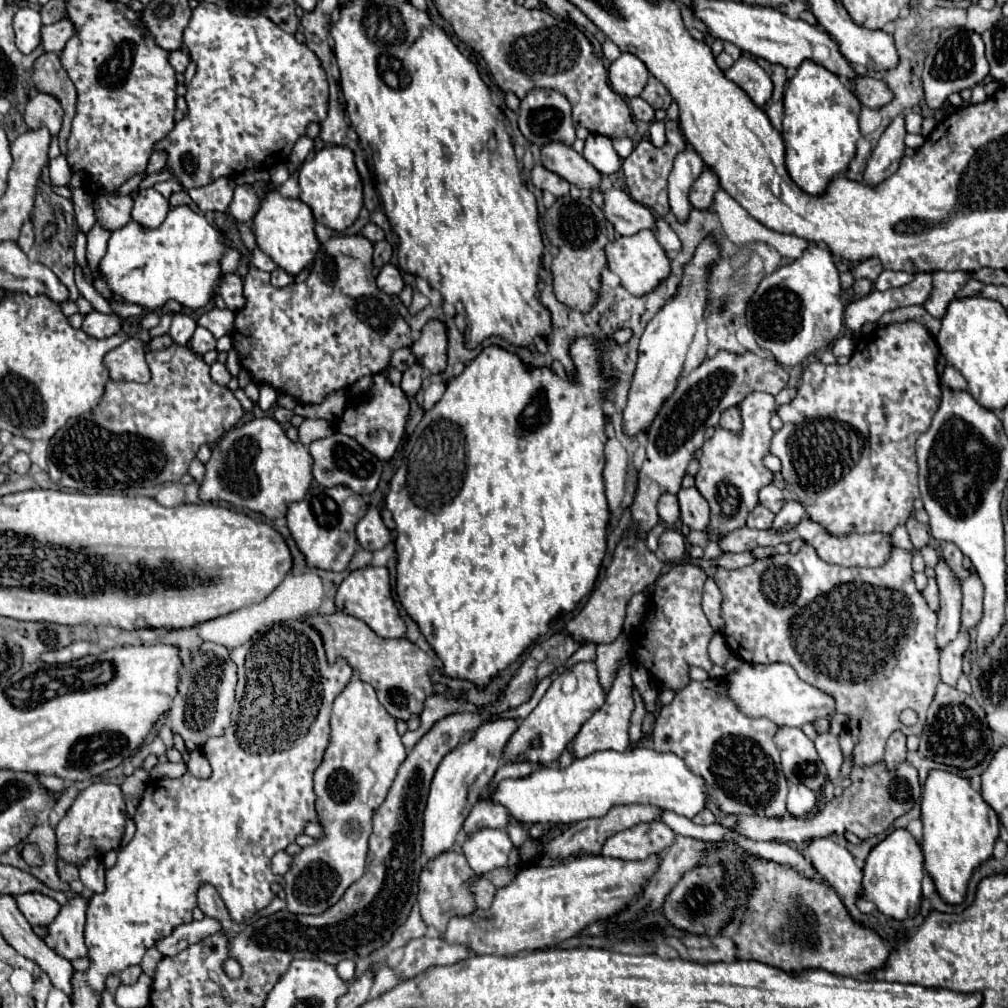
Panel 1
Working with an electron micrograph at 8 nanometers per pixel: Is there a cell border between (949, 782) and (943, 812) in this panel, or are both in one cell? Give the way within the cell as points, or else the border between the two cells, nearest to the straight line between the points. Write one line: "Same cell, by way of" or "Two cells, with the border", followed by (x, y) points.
Same cell, by way of (947, 797)

